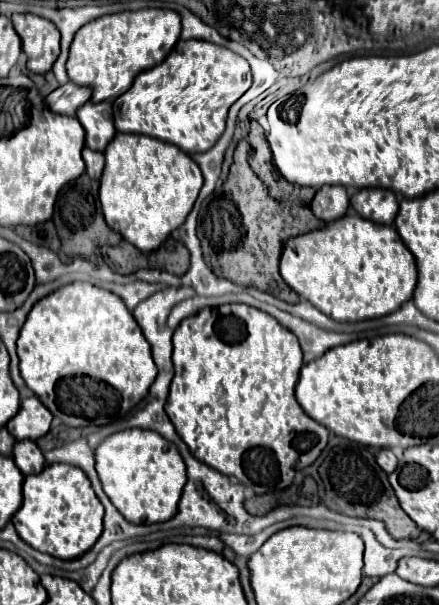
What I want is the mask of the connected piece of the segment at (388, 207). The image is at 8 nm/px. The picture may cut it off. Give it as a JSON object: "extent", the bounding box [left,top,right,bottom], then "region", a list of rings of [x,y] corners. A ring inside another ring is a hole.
{"extent":[350,189,398,225],"region":[[[360,189],[350,205],[360,217],[382,225],[390,225],[398,213],[398,197],[392,189]]]}

